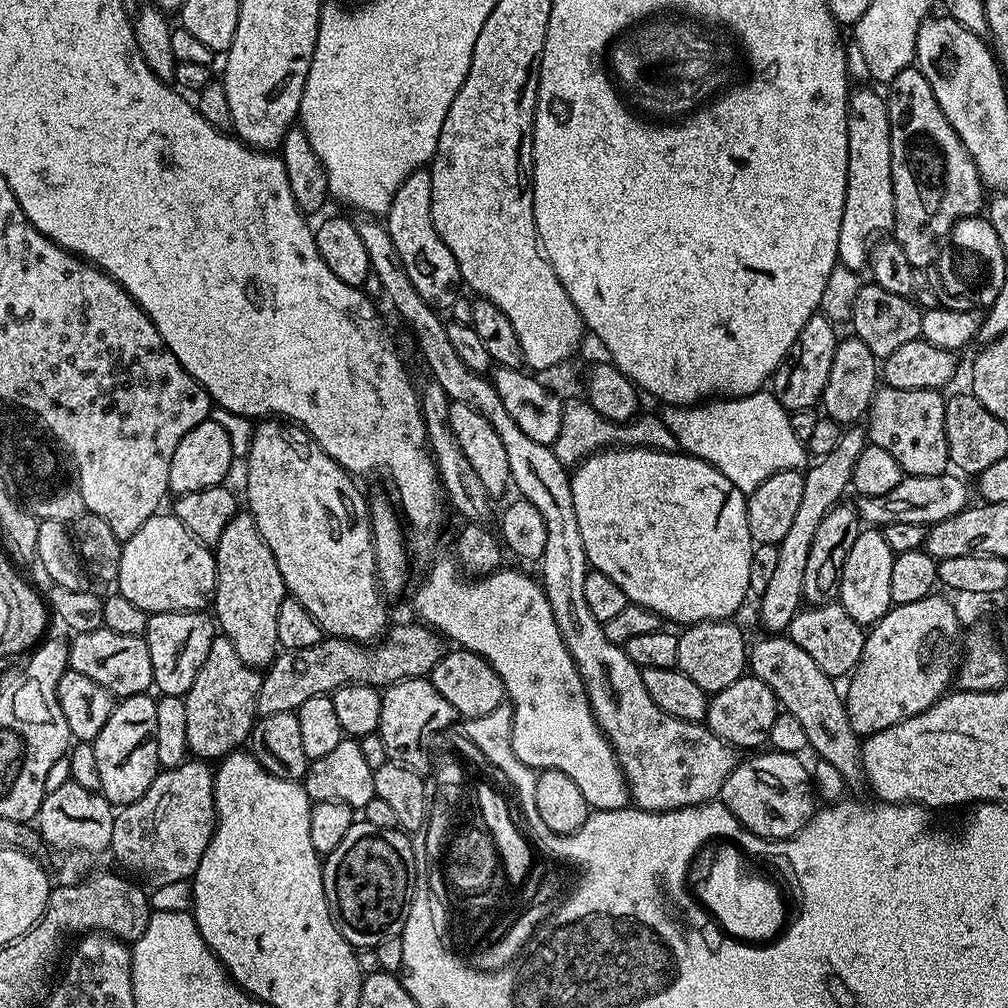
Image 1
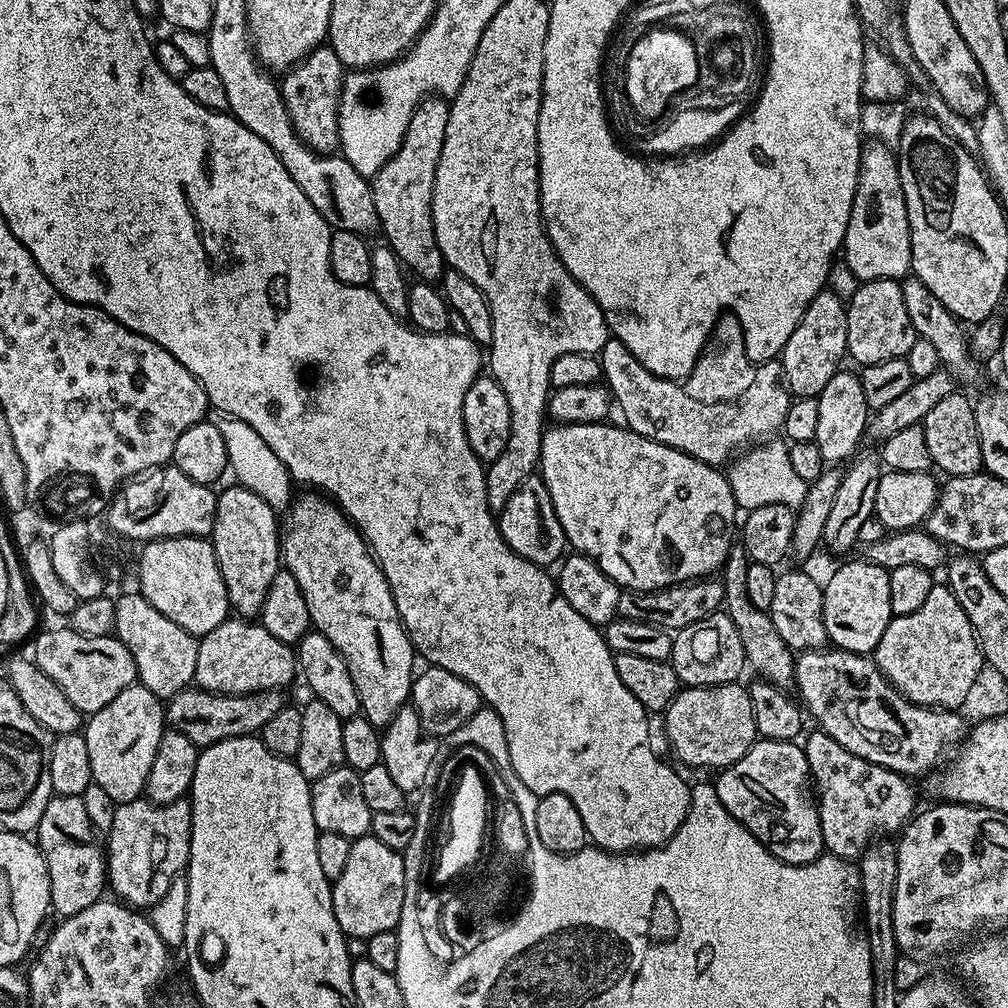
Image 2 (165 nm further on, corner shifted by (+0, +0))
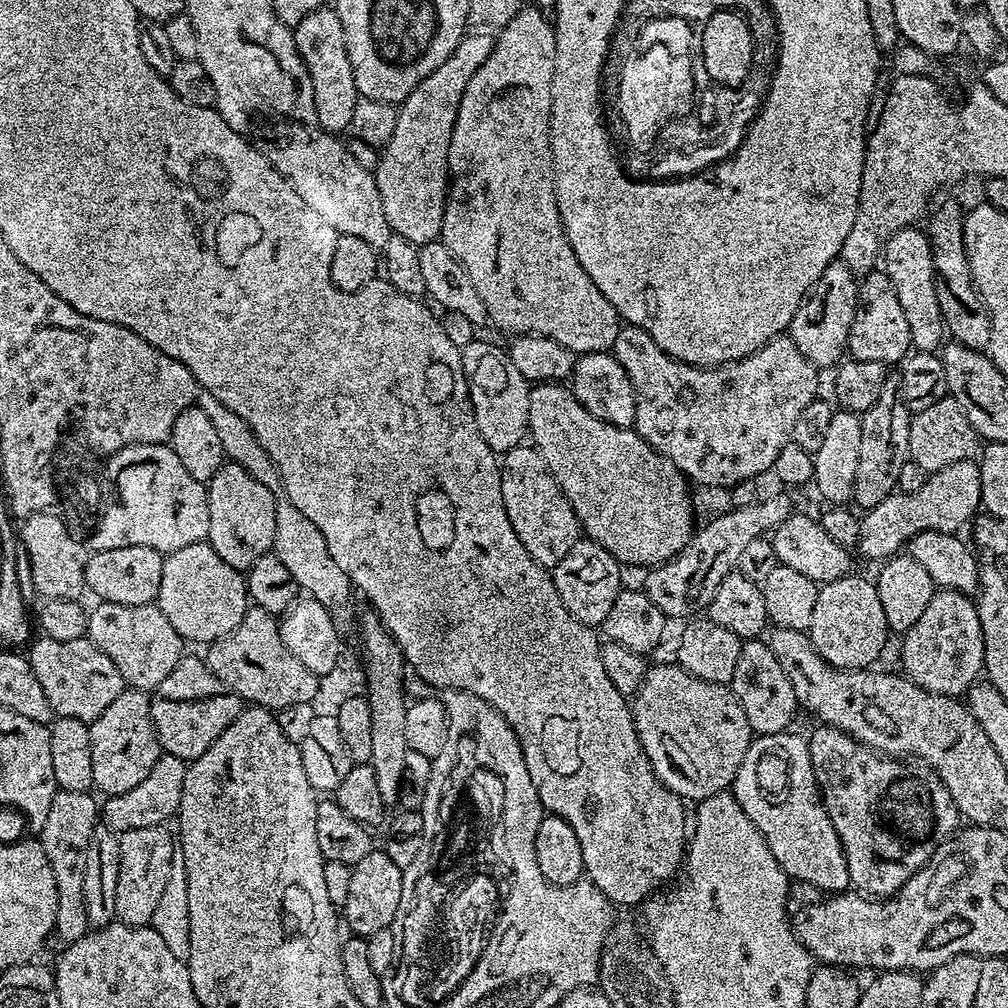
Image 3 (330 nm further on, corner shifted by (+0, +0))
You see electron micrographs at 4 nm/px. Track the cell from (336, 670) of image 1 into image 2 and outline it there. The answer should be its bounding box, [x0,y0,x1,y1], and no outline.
[166,686,286,746]

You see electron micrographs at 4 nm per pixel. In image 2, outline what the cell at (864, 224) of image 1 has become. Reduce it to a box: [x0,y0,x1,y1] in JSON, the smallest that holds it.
[842,142,912,280]

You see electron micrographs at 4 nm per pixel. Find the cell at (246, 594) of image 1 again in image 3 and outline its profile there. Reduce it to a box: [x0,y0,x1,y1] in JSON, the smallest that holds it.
[207,462,276,570]

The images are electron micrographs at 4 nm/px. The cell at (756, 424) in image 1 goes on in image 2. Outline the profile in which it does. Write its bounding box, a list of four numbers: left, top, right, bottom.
[726,439,809,512]

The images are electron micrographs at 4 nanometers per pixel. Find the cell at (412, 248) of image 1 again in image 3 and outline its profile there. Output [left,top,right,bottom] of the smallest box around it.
[374,30,493,245]

